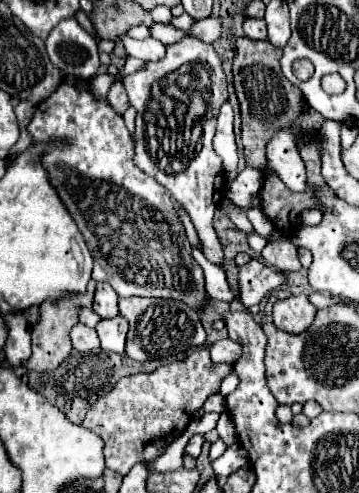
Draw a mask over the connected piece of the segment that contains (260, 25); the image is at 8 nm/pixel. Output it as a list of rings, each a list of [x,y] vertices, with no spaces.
[[[246,19],[244,21],[244,33],[246,37],[258,41],[258,39],[268,39],[266,31],[266,21],[264,19]]]

